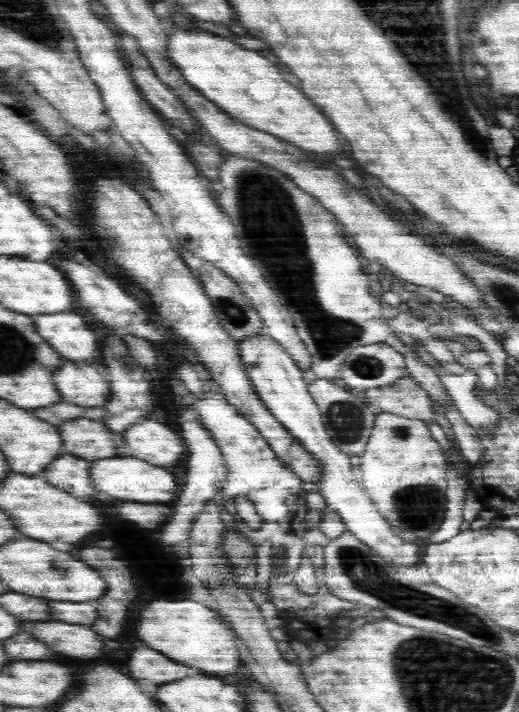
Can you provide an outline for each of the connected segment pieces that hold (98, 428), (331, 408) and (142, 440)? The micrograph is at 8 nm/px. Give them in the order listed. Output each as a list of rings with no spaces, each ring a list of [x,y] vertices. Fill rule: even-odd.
[[[72,420],[72,422],[64,422],[60,425],[60,434],[63,435],[63,446],[66,446],[68,450],[65,452],[68,455],[74,455],[84,459],[88,462],[95,463],[96,461],[106,461],[109,458],[119,456],[116,450],[116,435],[108,429],[108,426],[96,421],[90,422],[90,420]]]
[[[317,378],[307,385],[308,392],[313,396],[316,406],[320,409],[320,418],[324,423],[324,430],[340,452],[346,456],[362,456],[365,451],[368,437],[377,417],[378,410],[369,404],[364,397],[363,390],[351,390],[334,385],[330,379]],[[362,392],[362,394],[360,394]]]
[[[146,420],[132,425],[123,439],[129,455],[166,468],[168,464],[178,462],[182,454],[188,452],[182,436],[162,422]]]

